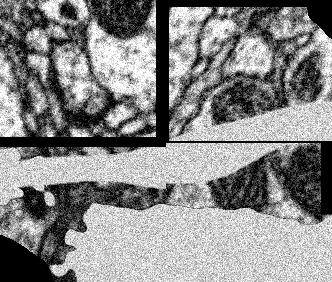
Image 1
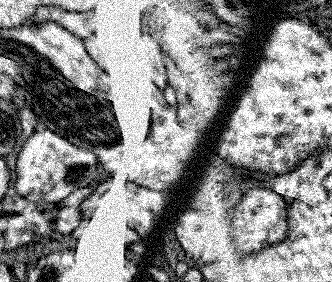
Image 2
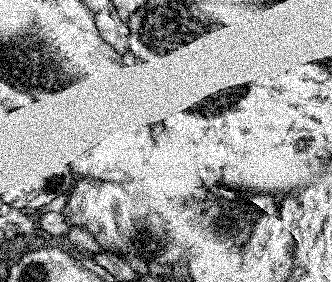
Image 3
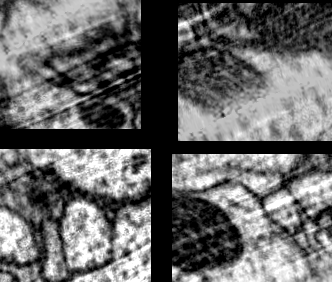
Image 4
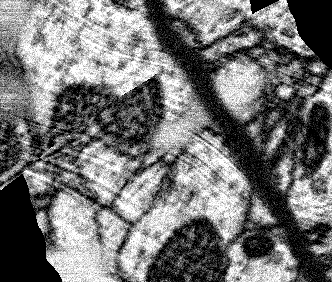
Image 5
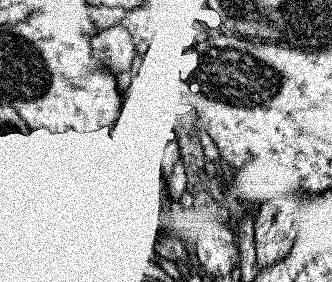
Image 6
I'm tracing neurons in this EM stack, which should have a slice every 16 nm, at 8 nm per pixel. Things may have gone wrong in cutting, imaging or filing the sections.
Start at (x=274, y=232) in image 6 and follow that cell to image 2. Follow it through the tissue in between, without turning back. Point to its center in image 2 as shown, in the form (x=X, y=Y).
(x=262, y=216)

